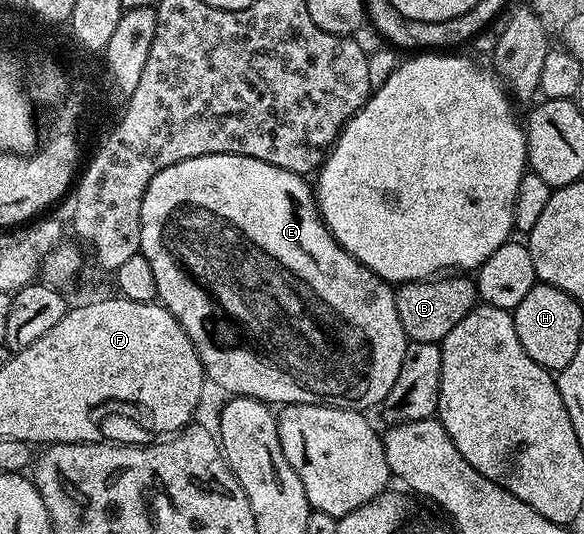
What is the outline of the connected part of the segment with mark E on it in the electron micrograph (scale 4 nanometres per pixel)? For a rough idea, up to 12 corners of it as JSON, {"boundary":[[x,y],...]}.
{"boundary":[[183,159],[143,195],[157,301],[206,378],[369,411],[394,286],[304,176]]}

